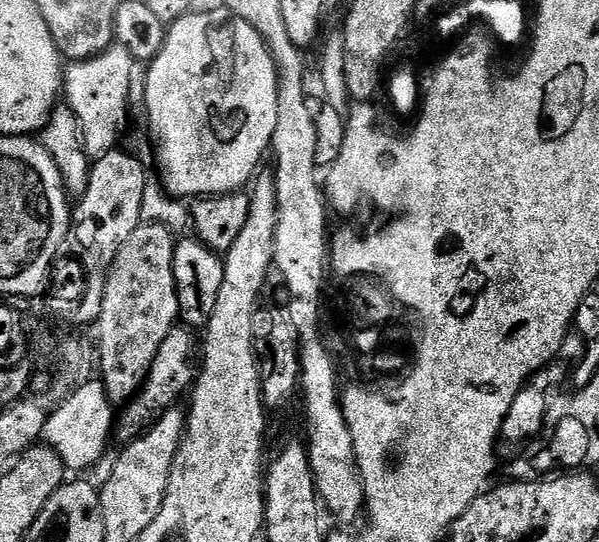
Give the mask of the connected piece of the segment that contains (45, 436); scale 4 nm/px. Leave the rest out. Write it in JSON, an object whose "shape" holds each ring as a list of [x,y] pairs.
{"shape":[[[79,382],[63,398],[67,399],[59,407],[55,406],[51,410],[50,416],[46,418],[41,438],[45,446],[50,447],[59,455],[65,470],[70,473],[86,471],[101,461],[102,454],[105,453],[106,446],[110,443],[110,435],[112,439],[112,428],[116,423],[115,410],[101,382],[81,383]]]}

